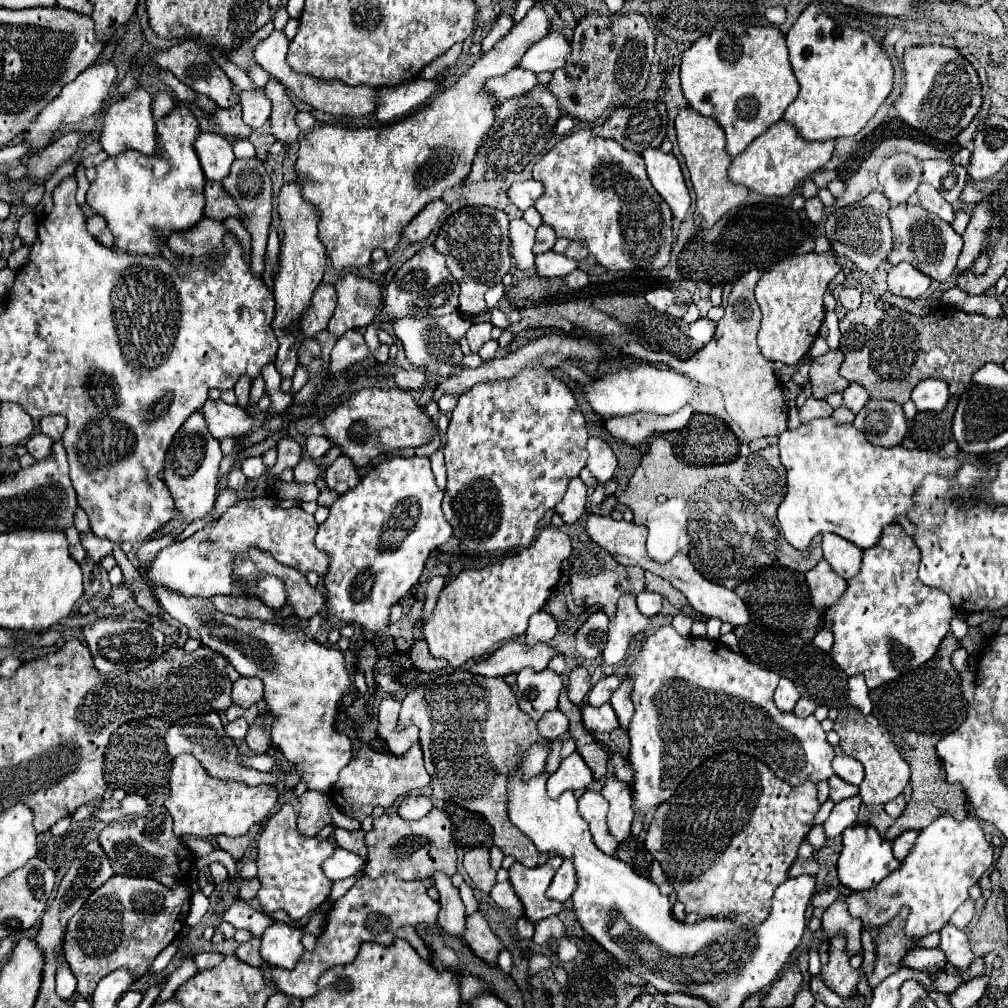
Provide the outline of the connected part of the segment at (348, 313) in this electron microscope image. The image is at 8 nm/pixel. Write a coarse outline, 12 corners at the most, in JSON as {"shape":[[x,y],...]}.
{"shape":[[348,273],[336,283],[330,335],[380,319],[380,281]]}

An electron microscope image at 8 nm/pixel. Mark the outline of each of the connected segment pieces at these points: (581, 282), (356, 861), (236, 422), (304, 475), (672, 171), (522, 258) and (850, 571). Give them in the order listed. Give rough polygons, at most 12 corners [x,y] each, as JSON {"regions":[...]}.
{"regions":[[[578,269],[566,277],[570,289],[582,289],[588,273]],[[342,847],[324,861],[322,869],[332,879],[354,877],[364,859]],[[208,399],[200,411],[216,439],[242,437],[254,423],[238,405]],[[304,457],[294,469],[298,483],[312,483],[320,477],[320,465]],[[646,149],[652,187],[682,221],[690,195],[678,159]],[[524,219],[510,221],[516,267],[534,267],[534,229]],[[832,533],[824,559],[846,581],[860,571],[862,549]]]}

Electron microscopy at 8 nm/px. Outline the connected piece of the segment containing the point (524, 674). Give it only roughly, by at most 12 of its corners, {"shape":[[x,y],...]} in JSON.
{"shape":[[518,673],[518,703],[534,721],[558,709],[562,675]]}

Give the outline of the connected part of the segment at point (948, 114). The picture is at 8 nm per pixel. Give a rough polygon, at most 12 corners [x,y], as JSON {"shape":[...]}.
{"shape":[[954,47],[904,53],[898,117],[952,141],[982,107],[976,69]]}

